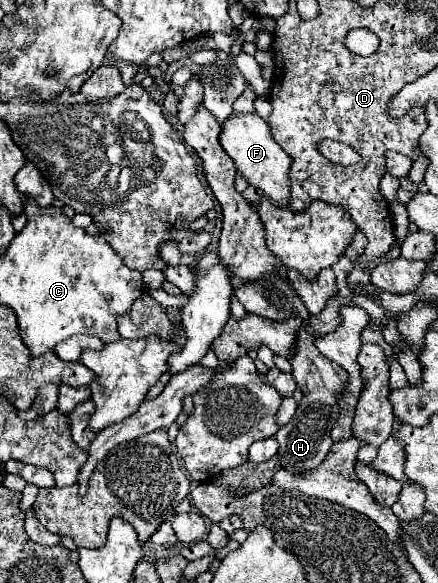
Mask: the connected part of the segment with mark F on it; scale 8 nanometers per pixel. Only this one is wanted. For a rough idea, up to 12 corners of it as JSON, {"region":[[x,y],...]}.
{"region":[[257,111],[229,115],[219,143],[237,173],[289,203],[291,159]]}

